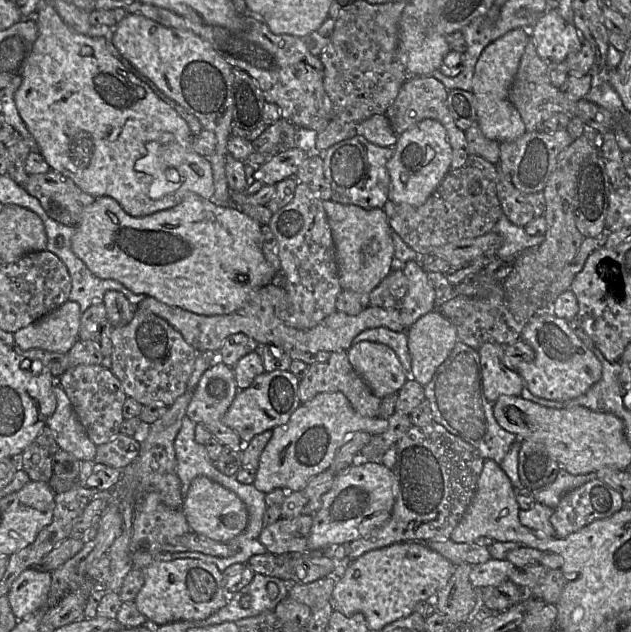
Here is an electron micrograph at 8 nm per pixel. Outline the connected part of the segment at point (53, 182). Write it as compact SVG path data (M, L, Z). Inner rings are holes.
M55 170L29 175L24 189L39 200L51 219L66 226L76 226L84 209L95 200Z

